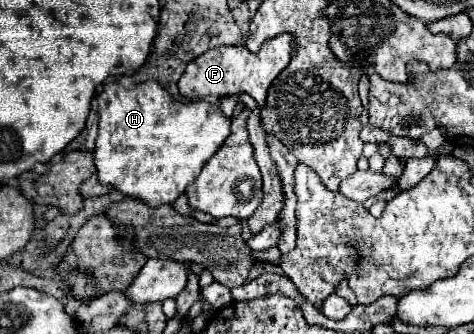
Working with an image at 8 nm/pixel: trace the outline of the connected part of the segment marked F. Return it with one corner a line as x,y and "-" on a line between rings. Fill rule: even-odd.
280,34
280,36
264,42
264,46
256,54
252,54
244,46
214,48
206,54
198,56
196,60
192,60
186,66
186,70
178,82
180,94
190,100
202,98
202,96
222,98
222,96
248,94
256,100
258,106
262,106
272,80
286,68
288,60
290,60
290,52
292,52
292,36
290,34

